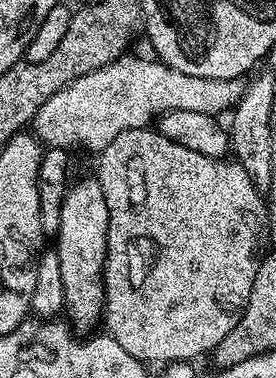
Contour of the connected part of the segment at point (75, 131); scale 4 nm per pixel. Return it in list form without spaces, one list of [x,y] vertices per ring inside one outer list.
[[[123,55],[111,65],[100,67],[72,83],[68,83],[40,111],[36,111],[32,122],[32,132],[43,146],[52,149],[73,150],[73,145],[82,149],[91,149],[94,155],[102,152],[104,147],[116,139],[125,129],[145,129],[155,119],[168,111],[200,111],[211,115],[222,115],[222,112],[233,110],[238,100],[246,91],[247,82],[241,77],[236,79],[204,79],[196,75],[184,75],[184,71],[176,71],[162,64],[157,59],[145,61],[142,57]]]

